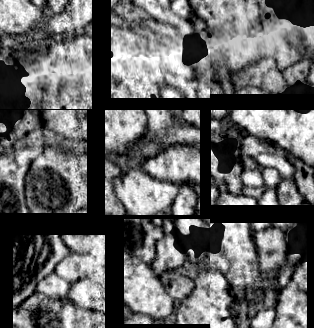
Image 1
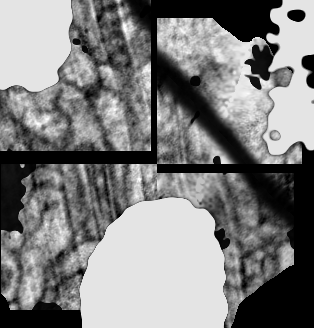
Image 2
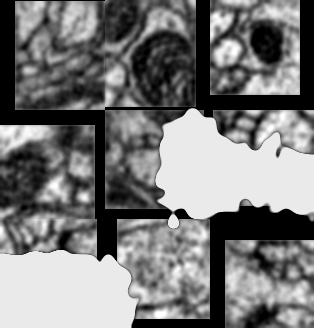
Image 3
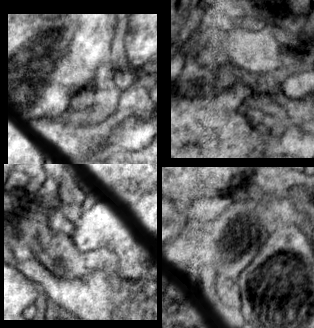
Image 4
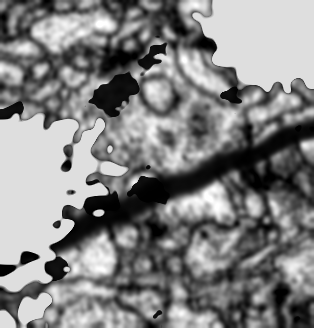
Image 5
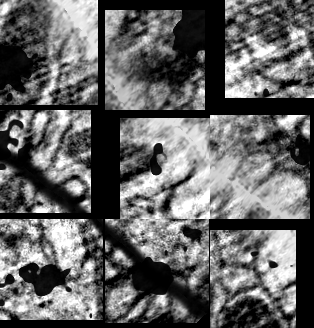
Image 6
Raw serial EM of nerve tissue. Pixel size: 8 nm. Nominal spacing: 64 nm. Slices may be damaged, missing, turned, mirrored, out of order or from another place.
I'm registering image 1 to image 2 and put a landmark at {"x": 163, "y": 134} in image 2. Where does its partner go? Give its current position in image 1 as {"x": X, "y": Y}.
{"x": 158, "y": 152}

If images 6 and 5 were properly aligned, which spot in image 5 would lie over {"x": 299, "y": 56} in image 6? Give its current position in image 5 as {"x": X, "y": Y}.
{"x": 212, "y": 268}

